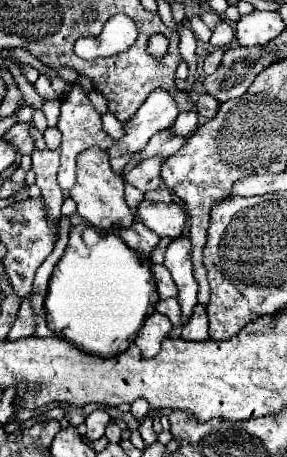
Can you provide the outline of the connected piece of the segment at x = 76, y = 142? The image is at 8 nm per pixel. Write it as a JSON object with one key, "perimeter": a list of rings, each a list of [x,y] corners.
{"perimeter":[[[74,85],[74,89],[70,91],[70,95],[66,95],[62,99],[62,113],[60,113],[60,121],[58,121],[58,129],[62,133],[62,145],[60,145],[60,171],[58,171],[58,183],[62,189],[70,189],[74,185],[74,177],[76,177],[76,171],[74,171],[74,163],[76,163],[76,155],[84,149],[90,149],[94,145],[98,145],[100,149],[107,150],[112,146],[113,139],[102,131],[102,125],[100,125],[100,115],[94,111],[94,107],[90,105],[90,99],[86,95],[86,91],[78,85]]]}

